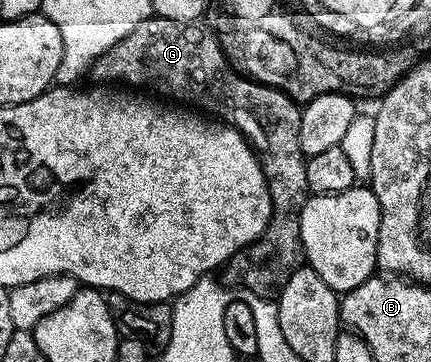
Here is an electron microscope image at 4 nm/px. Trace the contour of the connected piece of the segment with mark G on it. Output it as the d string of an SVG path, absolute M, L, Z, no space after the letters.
M151 16L139 23L139 27L135 27L135 31L127 35L127 39L121 39L115 47L101 55L93 63L91 73L92 76L97 76L101 80L98 82L101 83L120 83L125 87L146 85L150 94L173 103L184 103L202 114L212 115L244 135L246 141L252 145L257 160L261 162L265 182L269 185L269 194L273 200L273 219L258 241L252 241L247 248L241 249L230 261L225 262L223 281L226 286L238 285L238 290L276 299L281 296L287 279L291 279L291 275L295 275L297 268L305 261L305 248L301 238L301 212L311 194L307 187L307 158L299 147L301 109L298 102L293 101L286 93L280 93L270 85L260 85L252 77L238 73L230 65L216 36L208 28L200 29L199 26L197 23Z

